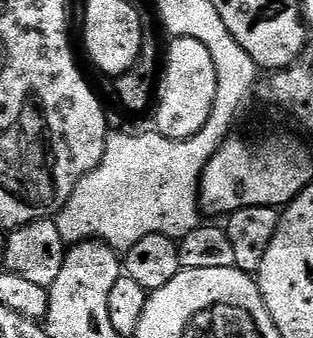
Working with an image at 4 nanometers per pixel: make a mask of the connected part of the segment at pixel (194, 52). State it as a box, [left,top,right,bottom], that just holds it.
[154,37,218,141]

